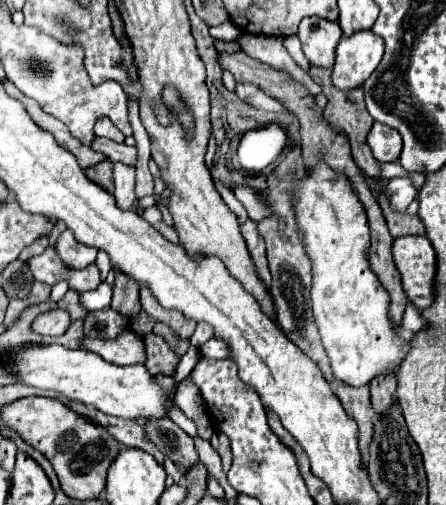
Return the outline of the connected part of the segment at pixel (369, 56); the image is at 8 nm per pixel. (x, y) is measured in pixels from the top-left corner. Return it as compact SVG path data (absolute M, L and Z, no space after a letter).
M371 30L343 36L337 46L333 84L339 90L359 88L383 58L383 40Z

